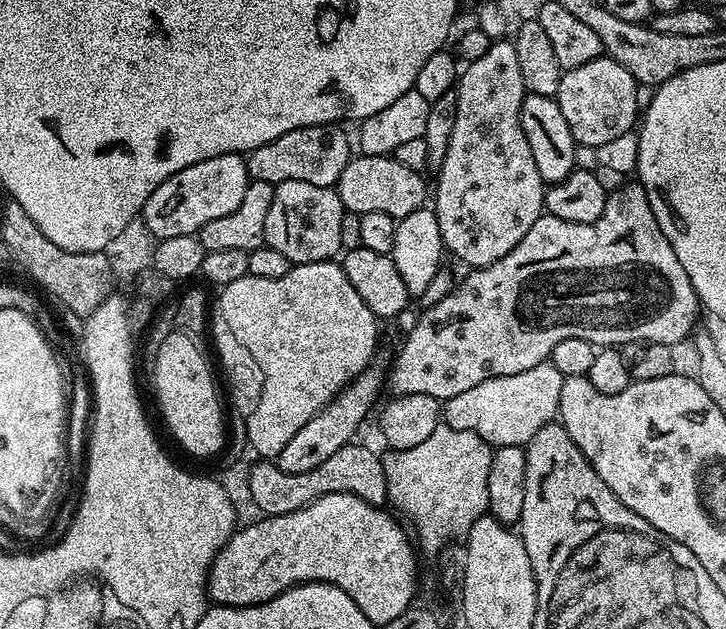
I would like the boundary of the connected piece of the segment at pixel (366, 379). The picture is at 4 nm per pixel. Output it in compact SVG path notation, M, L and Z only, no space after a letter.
M370 366L358 374L318 415L310 418L310 422L306 422L306 426L302 426L302 430L298 430L298 434L286 442L286 446L282 446L274 458L277 466L290 474L306 474L306 470L314 470L314 466L326 462L334 450L342 450L342 446L349 444L355 437L360 424L369 419L368 411L380 392L380 384L382 388L382 372L376 366Z

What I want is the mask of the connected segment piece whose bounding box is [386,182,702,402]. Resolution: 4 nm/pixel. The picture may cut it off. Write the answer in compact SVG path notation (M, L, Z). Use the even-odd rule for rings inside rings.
M638 182L624 184L621 188L612 188L608 193L606 210L594 222L566 222L557 216L541 215L534 222L526 236L505 257L498 258L492 265L484 268L473 267L465 280L461 279L442 302L434 302L434 306L423 309L416 320L416 325L408 332L408 337L404 340L404 345L400 348L400 353L396 356L396 361L392 364L392 369L386 372L386 384L397 396L406 394L430 394L438 401L454 398L454 394L463 394L470 390L470 386L478 386L478 382L486 382L495 376L509 376L510 374L522 374L534 366L545 363L549 359L552 351L558 342L568 338L586 339L595 346L623 346L632 344L635 340L645 340L646 342L658 342L659 344L682 343L693 335L697 327L696 315L702 312L700 299L696 297L694 286L682 270L682 262L678 262L678 254L674 254L674 246L666 242L666 234L658 226L658 218L654 218L654 210L650 210L650 202L646 198L646 190Z

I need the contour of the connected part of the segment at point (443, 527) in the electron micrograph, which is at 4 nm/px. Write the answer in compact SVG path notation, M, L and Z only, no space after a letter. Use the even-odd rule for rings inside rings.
M445 423L434 428L430 437L410 450L388 450L381 455L383 474L386 476L387 501L404 512L416 528L417 545L428 558L436 557L454 537L467 535L473 523L488 509L490 462L493 448L476 432L454 430Z

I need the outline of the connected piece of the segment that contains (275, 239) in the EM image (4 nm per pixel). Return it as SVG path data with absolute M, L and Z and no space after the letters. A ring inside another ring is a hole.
M287 180L274 187L274 202L266 214L267 247L279 250L290 263L309 264L330 260L341 251L342 214L346 211L335 187L314 186L314 182Z

